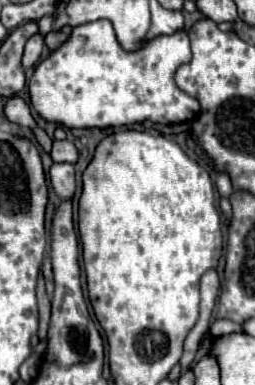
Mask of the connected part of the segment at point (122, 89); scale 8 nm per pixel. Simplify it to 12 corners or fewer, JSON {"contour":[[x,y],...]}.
{"contour":[[97,20],[35,66],[31,106],[65,128],[179,124],[185,30],[139,50]]}

